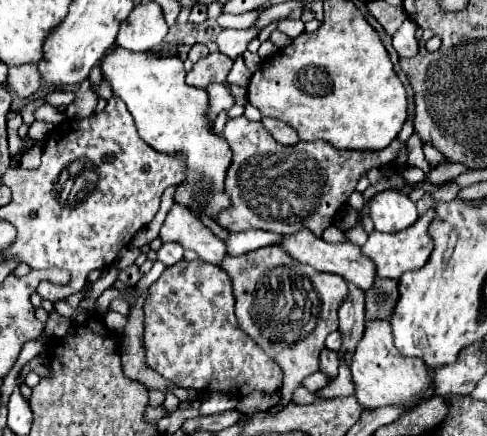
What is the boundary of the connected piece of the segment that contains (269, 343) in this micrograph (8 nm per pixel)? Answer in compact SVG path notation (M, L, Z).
M264 247L240 257L226 255L220 267L232 277L240 329L284 369L281 401L269 409L274 414L291 402L292 391L302 379L320 369L320 351L328 333L338 329L338 307L348 289L344 279L334 273L320 273L296 261L286 267L276 267L276 263L264 265L264 257Z

